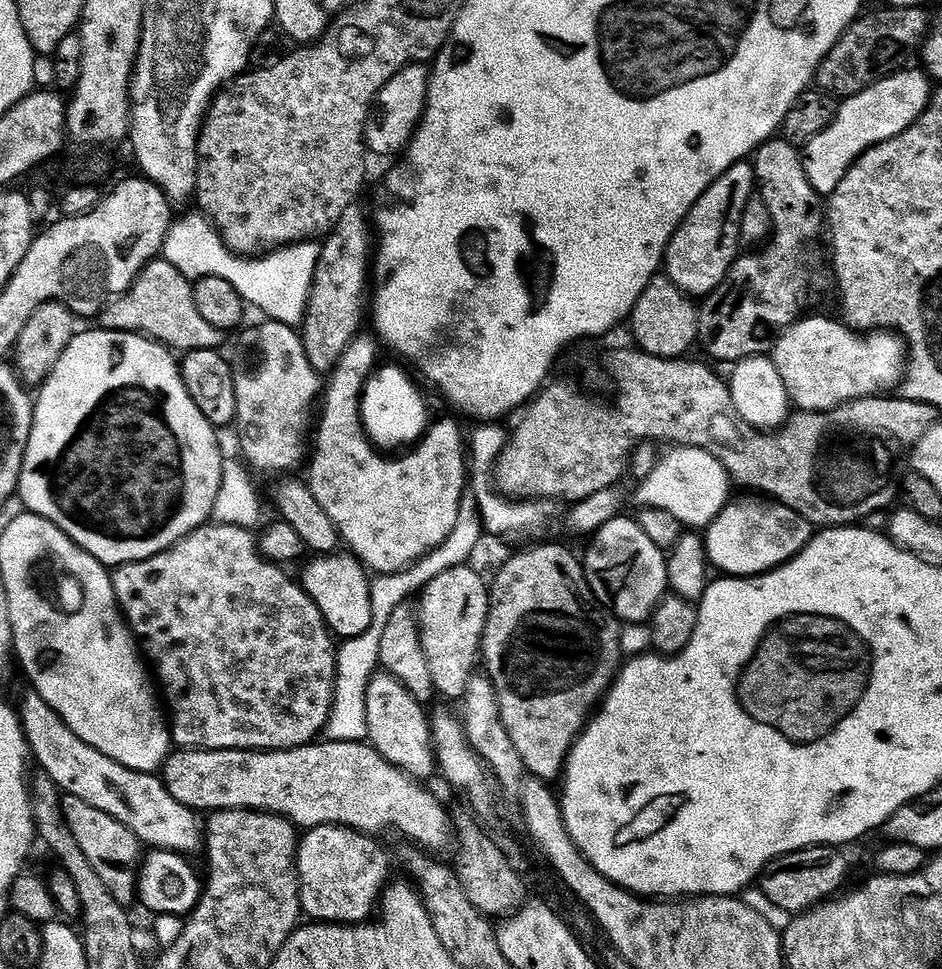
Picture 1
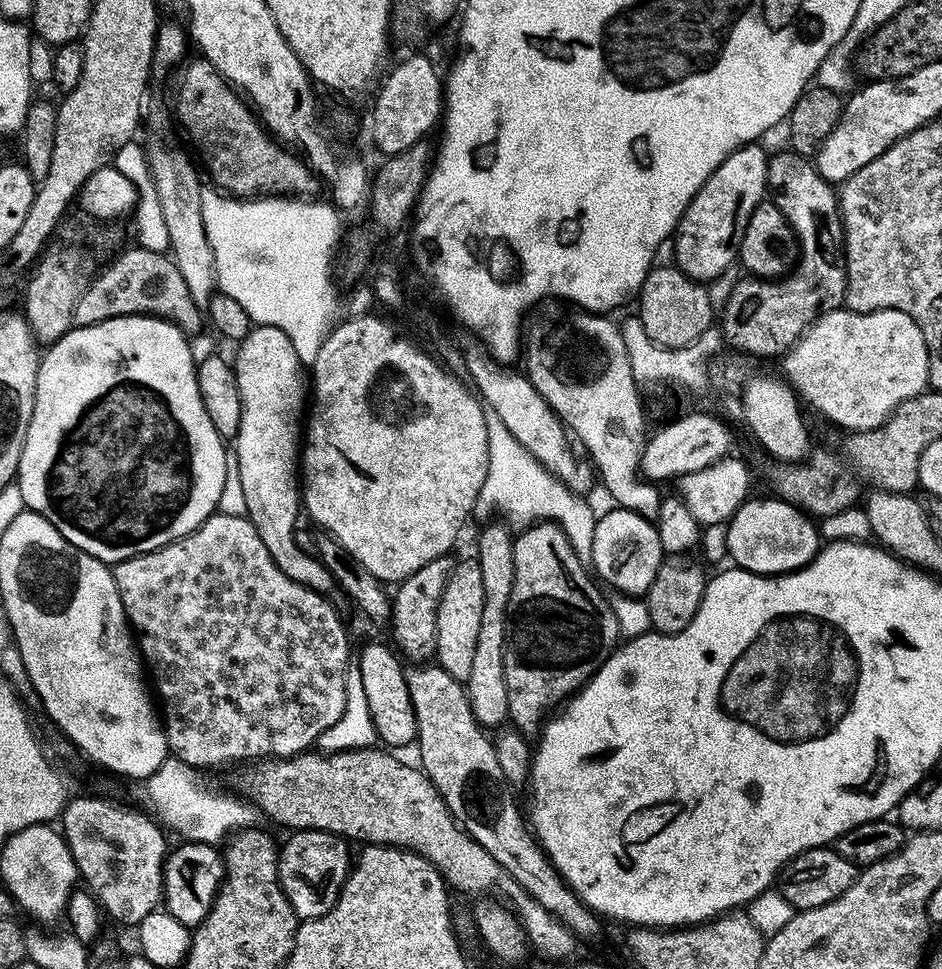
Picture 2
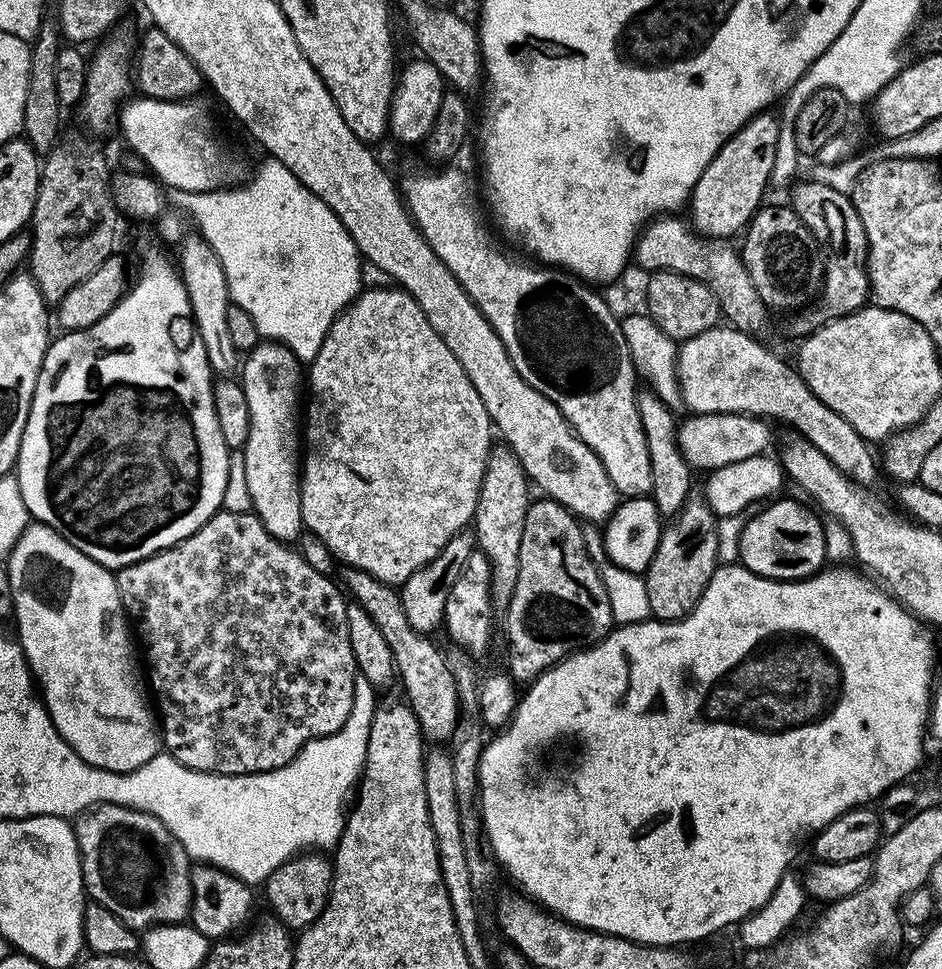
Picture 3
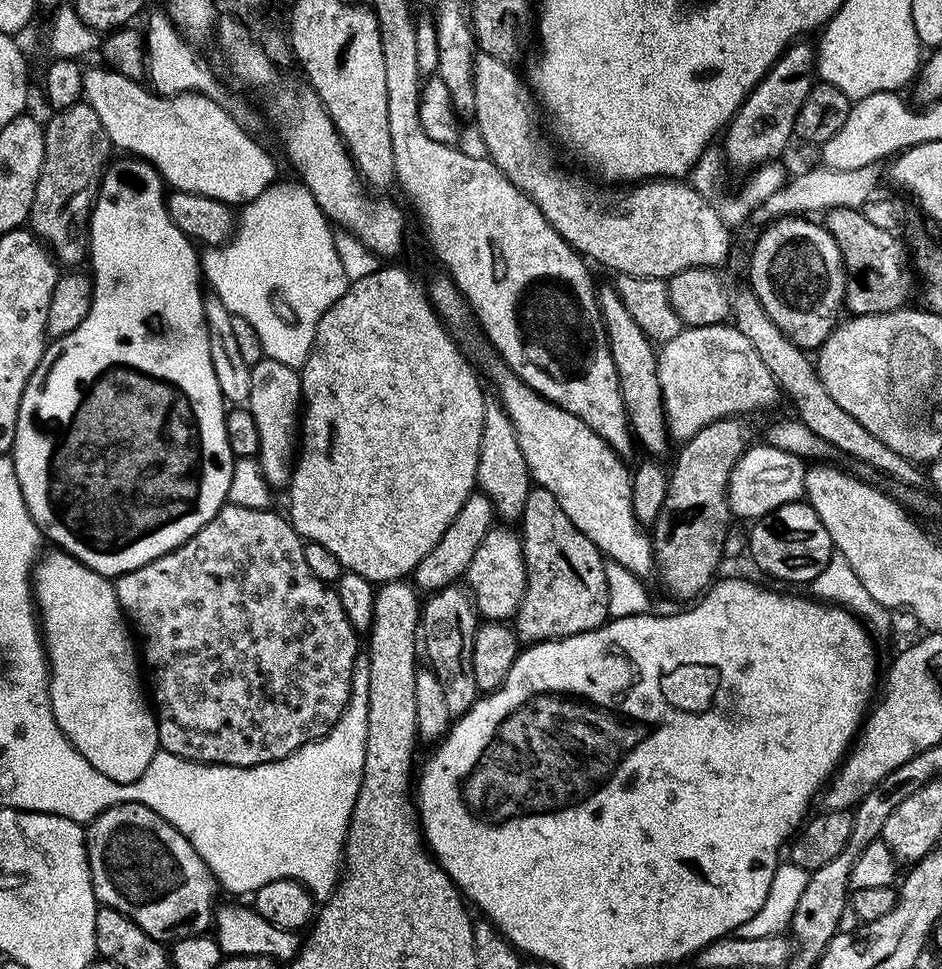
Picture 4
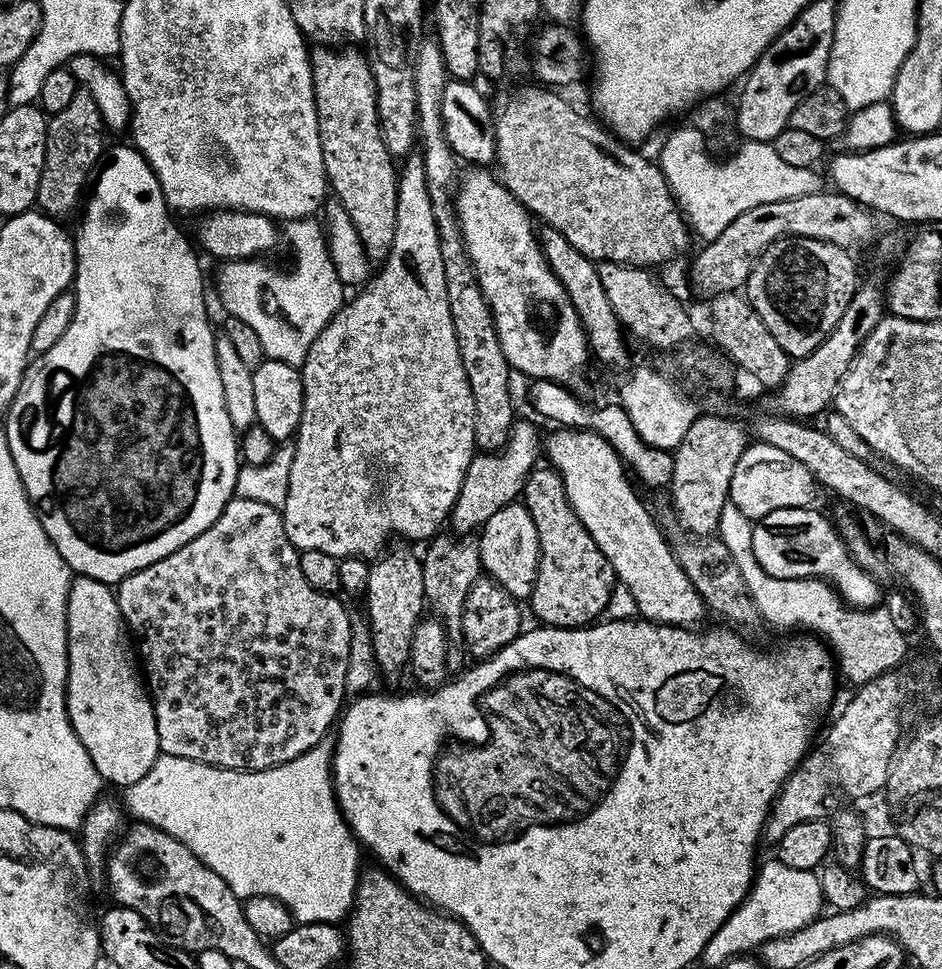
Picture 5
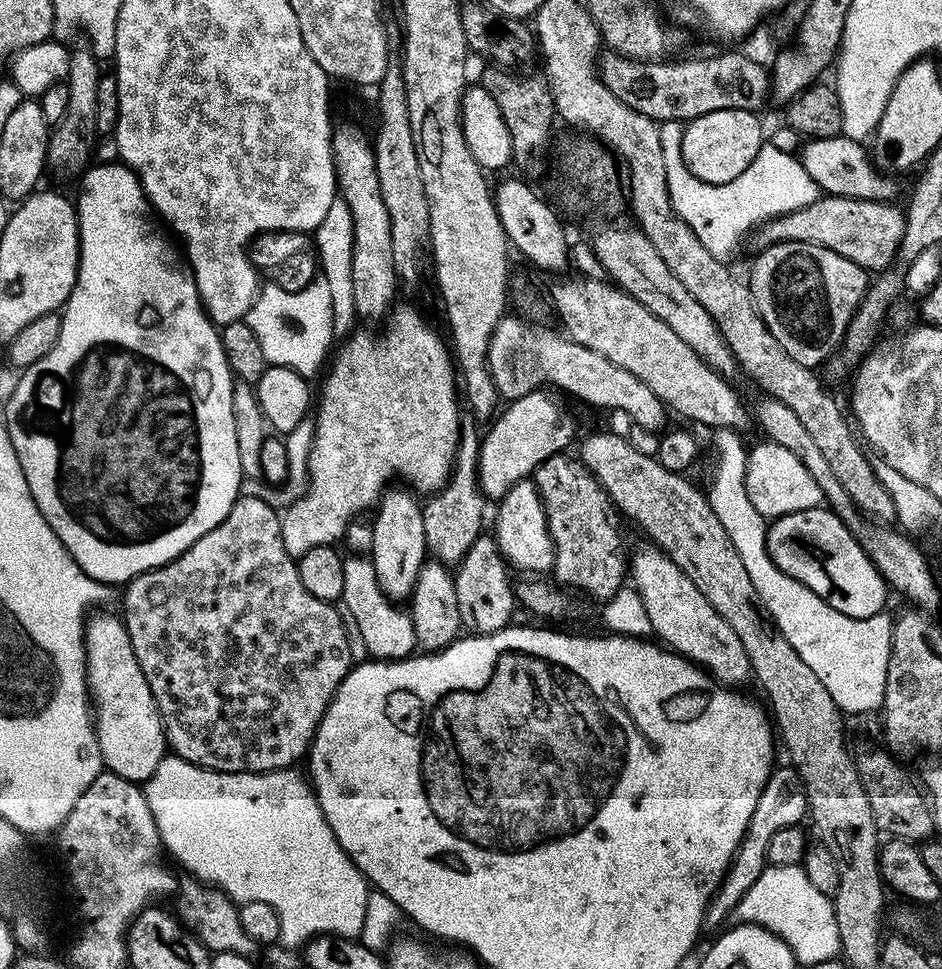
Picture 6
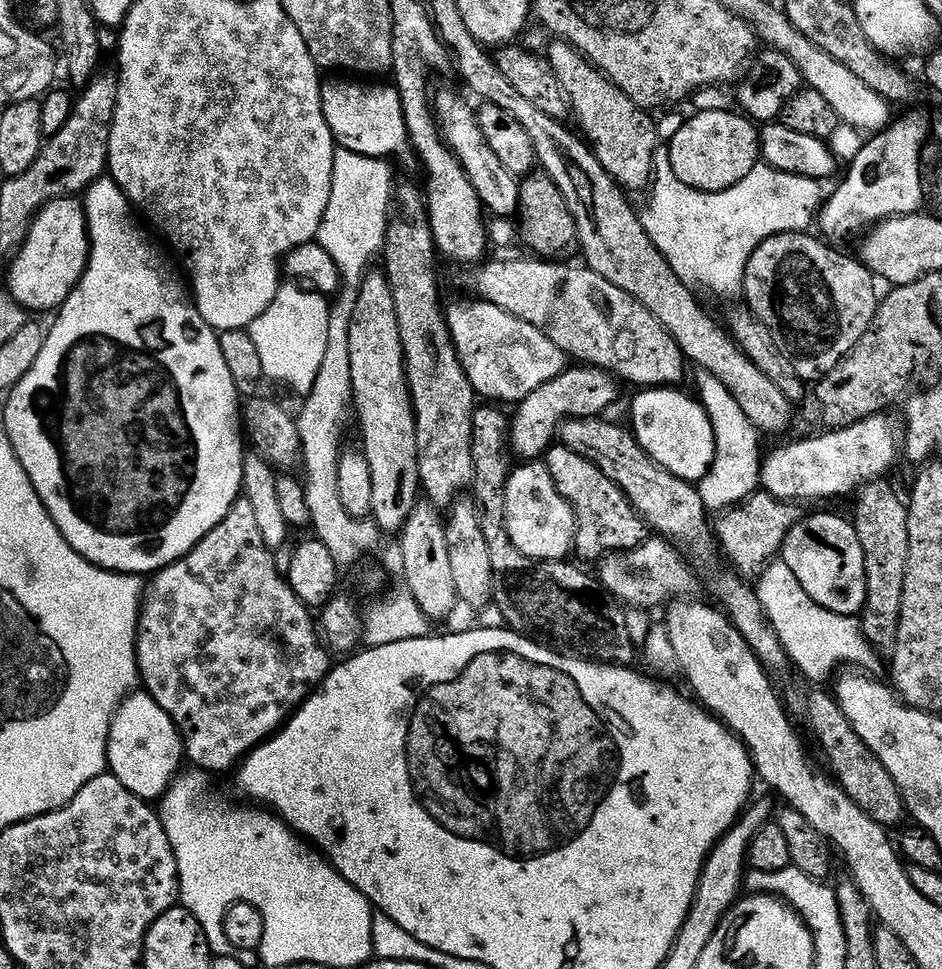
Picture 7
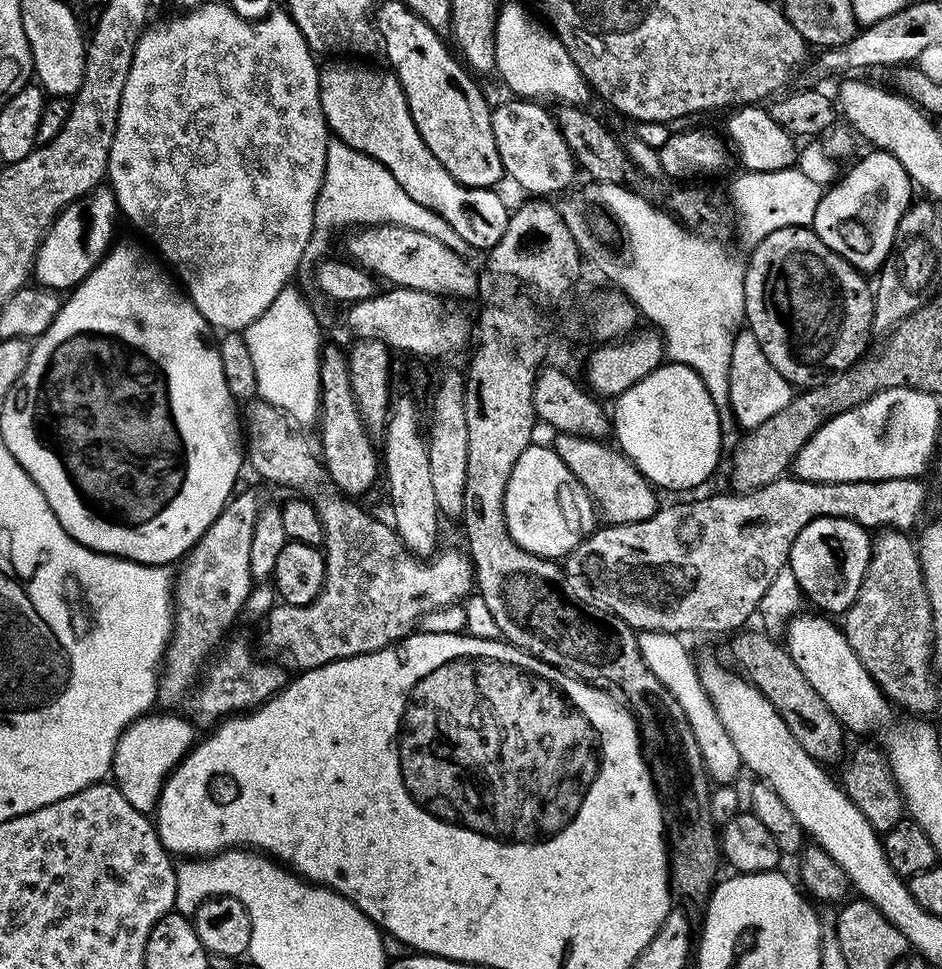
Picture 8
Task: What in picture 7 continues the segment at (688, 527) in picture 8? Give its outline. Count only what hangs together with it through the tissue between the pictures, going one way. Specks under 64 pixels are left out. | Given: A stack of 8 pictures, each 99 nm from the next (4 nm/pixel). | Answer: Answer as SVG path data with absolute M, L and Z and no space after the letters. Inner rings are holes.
M757 490L751 496L725 508L714 520L714 536L718 541L721 553L728 555L733 569L744 578L756 578L765 568L765 565L779 553L782 542L790 530L800 519L802 512L795 503L780 500L768 492ZM646 538L633 548L605 552L598 561L598 567L601 588L609 597L615 598L624 606L645 610L656 607L659 609L677 598L695 593L692 592L696 588L693 565L685 559L675 544L670 544L663 538Z

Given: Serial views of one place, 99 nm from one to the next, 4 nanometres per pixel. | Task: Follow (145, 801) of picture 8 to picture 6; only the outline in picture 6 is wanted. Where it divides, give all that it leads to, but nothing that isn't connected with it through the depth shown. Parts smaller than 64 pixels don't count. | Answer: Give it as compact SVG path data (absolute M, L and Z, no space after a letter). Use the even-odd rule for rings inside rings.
M99 612L89 615L84 625L84 661L100 756L107 771L127 780L145 782L159 770L164 752L166 756L164 723L160 721L154 694L150 694L146 674L142 674L138 658L134 658L134 646L130 646L123 619Z

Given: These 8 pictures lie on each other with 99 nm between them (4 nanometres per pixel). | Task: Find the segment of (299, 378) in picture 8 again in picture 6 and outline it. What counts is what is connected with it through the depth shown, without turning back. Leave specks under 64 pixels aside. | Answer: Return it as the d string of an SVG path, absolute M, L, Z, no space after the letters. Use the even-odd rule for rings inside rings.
M323 278L313 280L310 286L297 292L282 290L277 284L265 283L259 289L246 319L254 330L254 335L262 346L262 354L266 354L269 365L286 366L306 378L312 378L316 371L319 373L325 367L334 337L330 290Z

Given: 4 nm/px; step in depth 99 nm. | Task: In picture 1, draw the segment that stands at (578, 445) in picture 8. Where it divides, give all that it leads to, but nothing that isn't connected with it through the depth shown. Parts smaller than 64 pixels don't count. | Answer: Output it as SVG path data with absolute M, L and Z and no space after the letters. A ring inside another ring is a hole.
M536 544L533 548L524 548L521 552L504 560L500 564L500 569L493 574L492 580L488 584L488 613L486 622L482 630L480 639L480 655L483 671L490 678L494 686L494 694L498 694L498 706L502 714L502 726L506 726L506 734L510 734L510 742L514 742L518 754L522 758L525 769L531 775L537 776L540 780L549 782L555 781L564 771L564 760L568 757L568 751L572 748L577 736L583 730L585 724L590 719L590 713L599 705L603 695L612 686L617 672L620 671L622 663L622 653L620 650L620 629L621 621L611 615L603 604L598 602L598 598L590 590L586 582L584 565L581 557L576 556L564 544Z

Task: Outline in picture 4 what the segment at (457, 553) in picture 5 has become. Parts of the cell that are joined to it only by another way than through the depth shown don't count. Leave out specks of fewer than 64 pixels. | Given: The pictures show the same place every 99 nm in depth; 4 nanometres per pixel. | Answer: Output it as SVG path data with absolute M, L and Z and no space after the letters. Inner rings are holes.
M459 585L444 587L438 592L431 593L421 607L421 627L422 648L426 650L428 658L427 663L442 684L442 690L445 691L446 708L453 718L459 718L473 705L476 699L479 699L480 691L474 677L473 660L473 636L476 633L477 625L472 621L478 614L475 610L474 601L471 595Z

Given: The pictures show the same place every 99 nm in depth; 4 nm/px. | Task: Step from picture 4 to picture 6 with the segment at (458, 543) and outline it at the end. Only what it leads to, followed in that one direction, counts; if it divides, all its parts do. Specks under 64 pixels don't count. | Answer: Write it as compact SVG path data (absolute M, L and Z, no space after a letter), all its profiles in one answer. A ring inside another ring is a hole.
M541 390L511 401L508 409L505 407L487 425L488 433L485 431L480 441L477 482L489 501L499 502L519 480L529 479L546 458L561 455L567 449L564 447L577 439L575 418L551 394Z

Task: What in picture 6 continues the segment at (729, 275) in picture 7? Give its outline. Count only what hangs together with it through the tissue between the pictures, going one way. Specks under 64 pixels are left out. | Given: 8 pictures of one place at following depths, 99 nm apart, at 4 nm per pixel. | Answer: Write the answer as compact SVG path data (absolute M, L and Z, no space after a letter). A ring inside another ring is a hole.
M666 121L660 124L662 154L666 158L668 189L676 214L683 218L686 226L690 226L690 230L694 230L698 242L702 242L702 246L706 246L706 250L710 250L710 254L728 258L731 252L739 250L740 243L743 240L745 243L749 233L759 228L765 220L772 220L775 216L782 214L790 214L794 210L798 210L802 206L810 206L810 202L820 199L822 195L820 188L814 182L814 178L810 178L810 174L806 174L806 170L800 165L799 159L793 153L791 156L790 153L775 148L771 142L762 144L754 162L750 163L750 166L747 166L746 170L743 170L742 174L739 174L734 181L726 182L725 185L710 185L700 181L687 169L686 162L683 161L680 143L683 138L684 127L685 125L681 121Z

